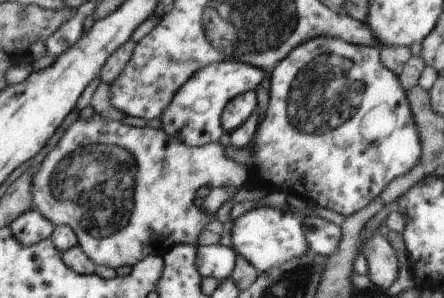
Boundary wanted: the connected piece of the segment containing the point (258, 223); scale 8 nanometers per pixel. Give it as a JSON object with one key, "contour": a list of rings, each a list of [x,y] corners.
{"contour":[[[255,208],[239,216],[228,225],[231,234],[231,247],[241,254],[260,273],[303,256],[309,250],[305,238],[305,216],[299,212],[283,212],[279,208]]]}

